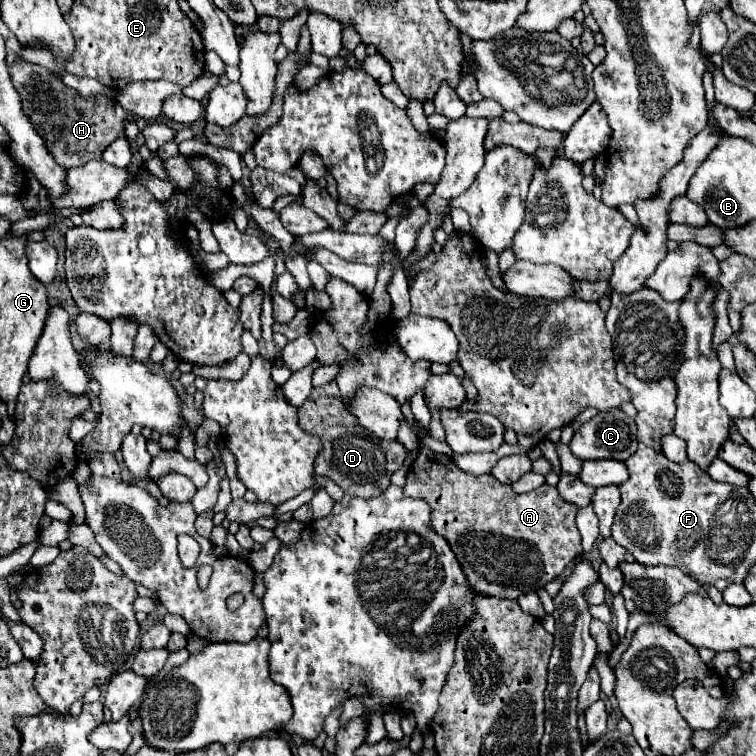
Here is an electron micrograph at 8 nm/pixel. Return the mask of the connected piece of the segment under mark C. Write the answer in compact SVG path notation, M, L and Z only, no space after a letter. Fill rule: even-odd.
M611 409L607 413L599 413L587 423L579 427L579 433L575 431L569 449L575 457L587 461L587 459L613 459L613 461L627 461L637 449L637 427L635 421L627 415L623 415L619 409Z

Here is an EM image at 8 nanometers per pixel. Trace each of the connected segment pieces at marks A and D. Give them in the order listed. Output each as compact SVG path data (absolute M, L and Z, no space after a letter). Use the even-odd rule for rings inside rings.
M419 447L415 461L407 473L407 485L403 493L415 499L423 499L431 507L431 527L453 549L467 583L481 595L517 599L521 593L537 591L545 583L561 577L565 569L583 553L581 537L575 529L575 509L559 501L559 493L551 485L541 485L531 493L515 493L509 485L499 485L491 475L469 475L461 471L453 459L433 453L429 447Z
M335 381L311 391L309 399L303 403L303 407L299 407L299 425L309 433L323 437L325 449L315 459L315 473L337 483L347 495L369 499L383 493L383 489L391 485L391 475L407 457L407 449L399 441L383 441L359 429L355 417L351 417L351 413L343 407Z

